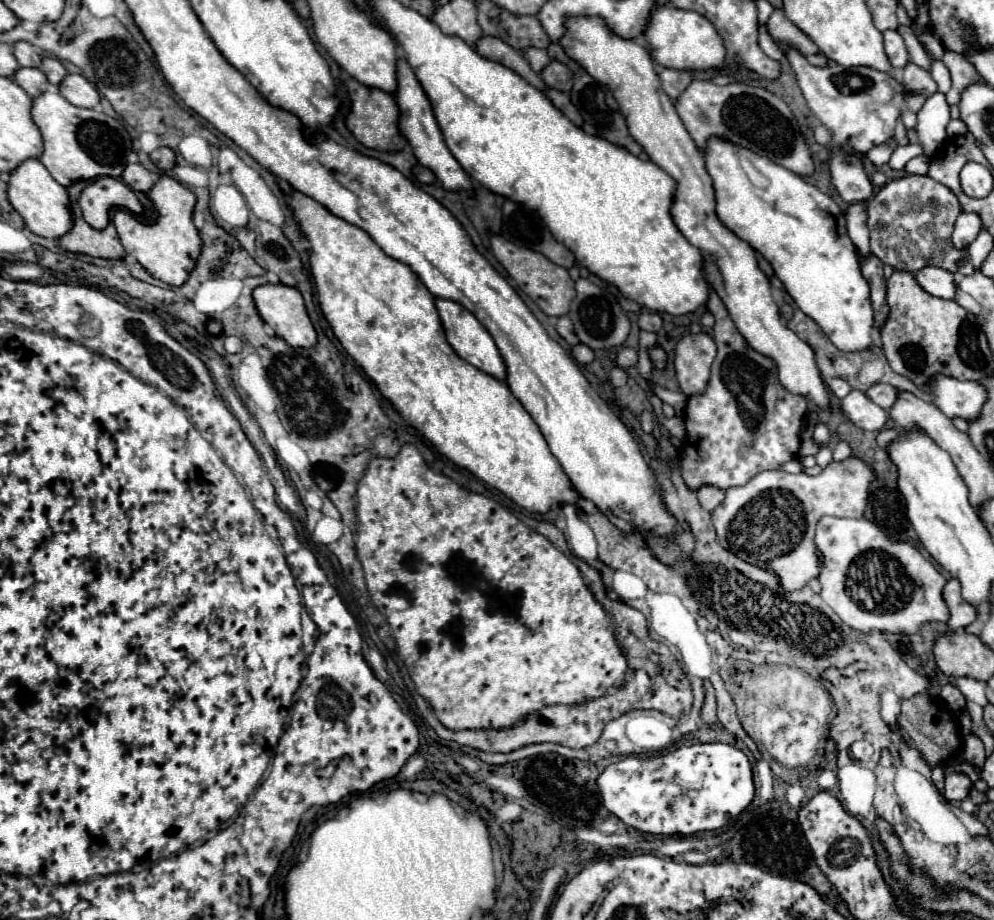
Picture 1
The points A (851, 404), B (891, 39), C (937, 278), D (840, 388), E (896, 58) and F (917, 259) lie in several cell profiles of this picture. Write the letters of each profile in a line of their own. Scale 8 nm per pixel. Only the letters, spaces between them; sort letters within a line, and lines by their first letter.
A
B E
C
D
F

